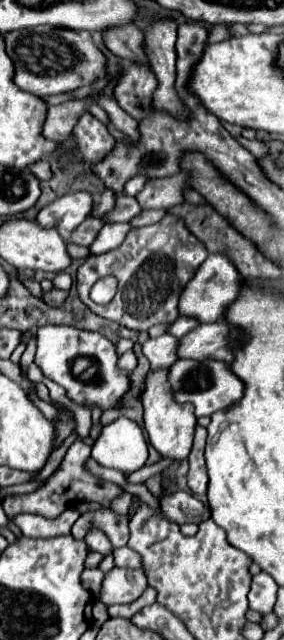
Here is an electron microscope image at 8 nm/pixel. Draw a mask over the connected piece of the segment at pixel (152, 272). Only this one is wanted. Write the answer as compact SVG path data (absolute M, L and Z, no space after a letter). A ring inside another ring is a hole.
M164 215L162 221L154 225L130 229L118 249L96 257L90 255L76 273L78 297L92 313L134 331L148 331L152 325L174 323L178 319L178 297L206 257L206 247L186 229L184 221L174 215ZM106 275L118 279L118 291L108 305L96 305L90 301L88 293L90 287Z

